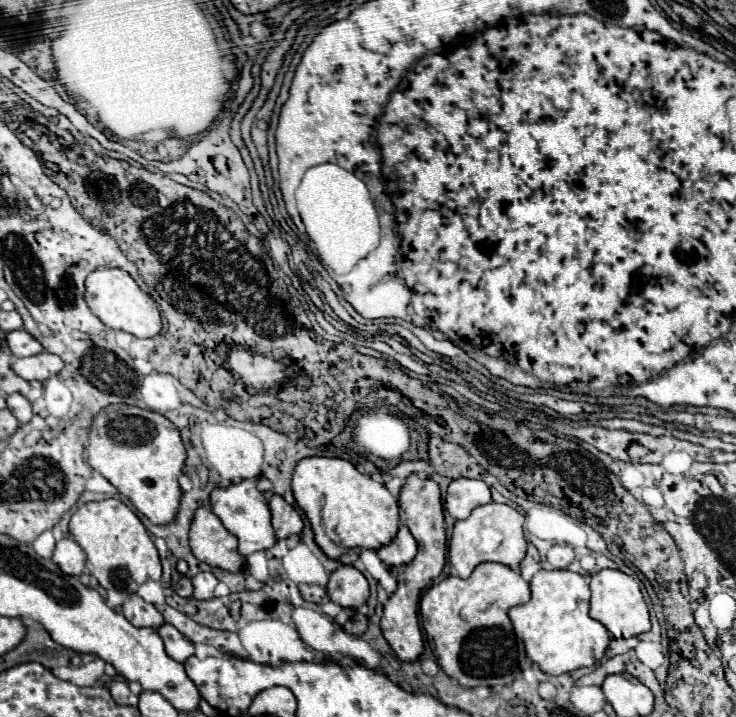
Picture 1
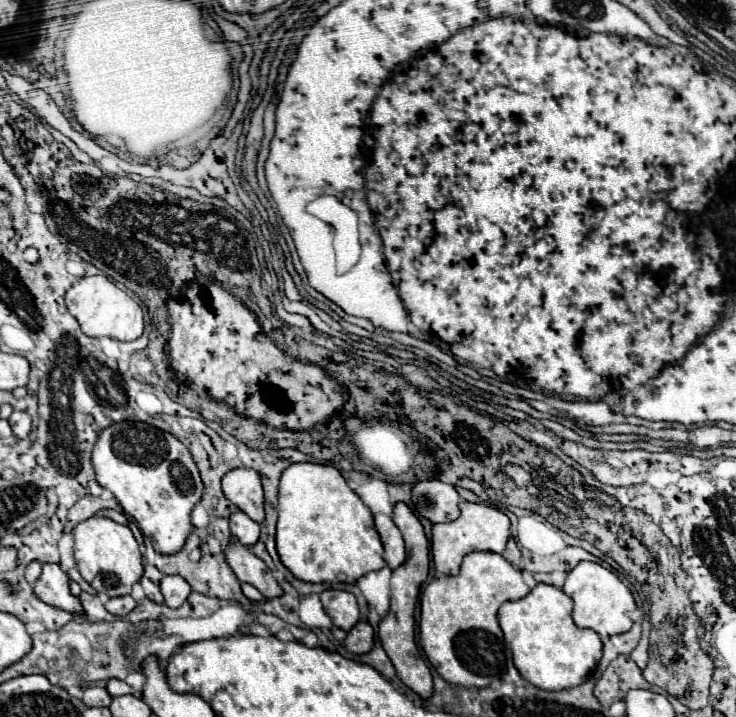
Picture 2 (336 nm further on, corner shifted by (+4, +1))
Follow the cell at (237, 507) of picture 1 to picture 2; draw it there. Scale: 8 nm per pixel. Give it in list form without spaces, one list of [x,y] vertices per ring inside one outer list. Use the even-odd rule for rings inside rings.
[[[240,508],[230,514],[230,532],[236,536],[244,546],[254,546],[260,536],[260,524],[246,516]]]

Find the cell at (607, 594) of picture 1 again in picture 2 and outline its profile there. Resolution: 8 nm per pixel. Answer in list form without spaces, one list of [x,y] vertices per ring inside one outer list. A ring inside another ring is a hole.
[[[580,562],[568,574],[562,590],[574,600],[572,616],[576,626],[592,628],[600,636],[614,636],[614,634],[628,632],[632,628],[632,612],[636,610],[634,596],[612,570],[594,562]]]

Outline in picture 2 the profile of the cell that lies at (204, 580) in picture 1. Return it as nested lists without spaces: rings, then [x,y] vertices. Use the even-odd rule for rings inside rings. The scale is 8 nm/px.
[[[176,574],[174,576],[164,576],[162,582],[160,582],[160,590],[164,594],[164,604],[172,606],[172,608],[182,606],[192,592],[190,584],[182,576],[176,576]]]

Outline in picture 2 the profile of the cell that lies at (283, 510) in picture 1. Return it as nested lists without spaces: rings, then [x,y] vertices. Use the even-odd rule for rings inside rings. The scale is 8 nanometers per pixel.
[[[236,468],[230,470],[222,478],[222,490],[226,498],[236,504],[242,512],[246,512],[258,524],[264,522],[264,490],[260,482],[260,474],[252,468]]]

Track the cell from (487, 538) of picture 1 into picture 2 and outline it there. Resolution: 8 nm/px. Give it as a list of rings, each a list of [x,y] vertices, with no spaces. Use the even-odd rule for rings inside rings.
[[[462,502],[460,518],[454,522],[434,524],[432,526],[432,558],[434,566],[442,574],[458,574],[462,558],[470,552],[496,552],[502,554],[506,550],[510,538],[510,520],[504,512],[494,506]]]

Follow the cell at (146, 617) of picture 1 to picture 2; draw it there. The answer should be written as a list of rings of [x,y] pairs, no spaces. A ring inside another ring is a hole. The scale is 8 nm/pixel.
[[[118,596],[118,598],[110,598],[106,602],[106,610],[114,616],[128,616],[132,610],[136,608],[136,602],[132,596]]]

